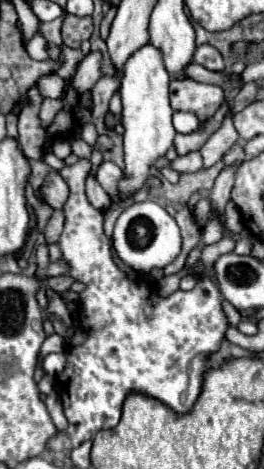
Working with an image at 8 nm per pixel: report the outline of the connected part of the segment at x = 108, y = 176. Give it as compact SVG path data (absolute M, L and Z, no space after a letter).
M104 161L96 171L96 179L108 195L114 195L118 191L118 179L122 179L122 169L112 161Z

